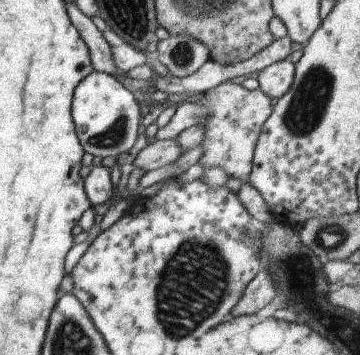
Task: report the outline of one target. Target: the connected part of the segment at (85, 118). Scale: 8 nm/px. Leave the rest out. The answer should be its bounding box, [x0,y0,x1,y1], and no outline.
[73,71,141,158]

